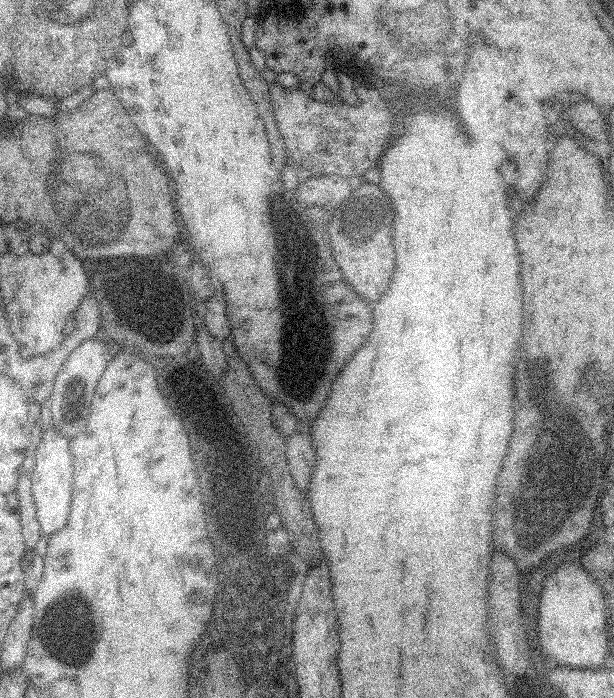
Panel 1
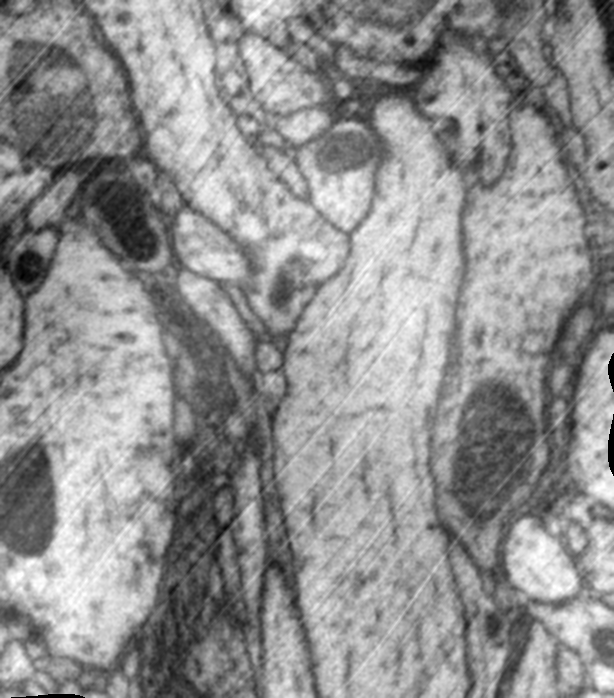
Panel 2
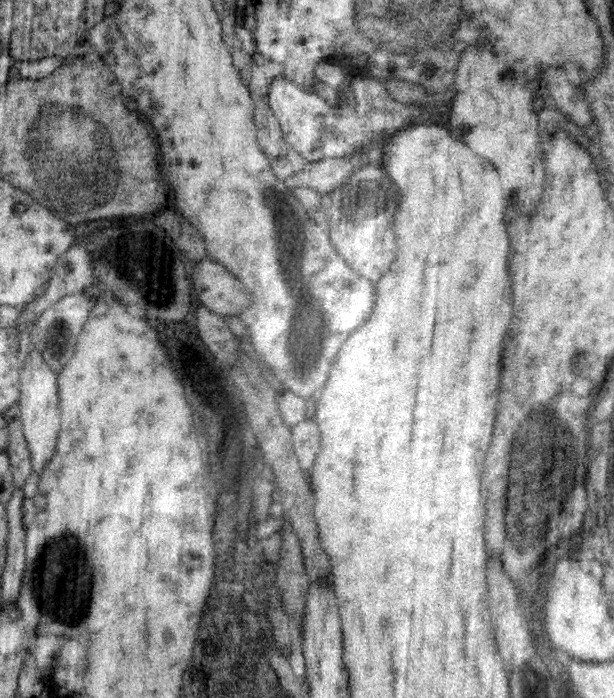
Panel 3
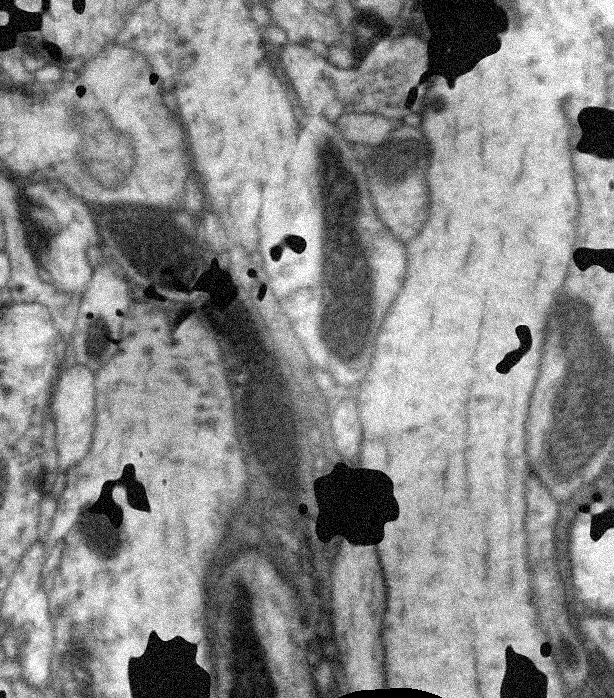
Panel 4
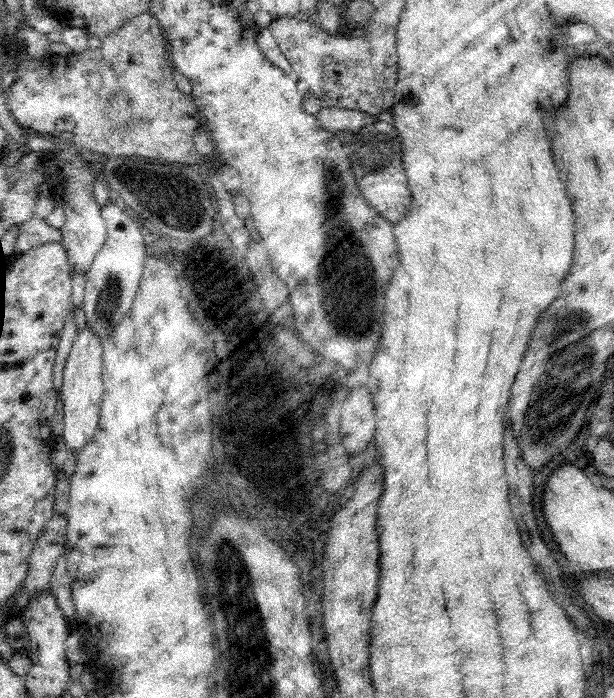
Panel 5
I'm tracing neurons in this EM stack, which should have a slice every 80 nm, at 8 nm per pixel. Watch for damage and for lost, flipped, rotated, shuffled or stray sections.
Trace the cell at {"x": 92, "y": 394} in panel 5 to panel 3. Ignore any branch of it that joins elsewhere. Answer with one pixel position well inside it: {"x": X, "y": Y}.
{"x": 40, "y": 410}

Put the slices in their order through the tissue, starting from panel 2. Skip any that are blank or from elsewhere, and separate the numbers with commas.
2, 3, 1, 4, 5

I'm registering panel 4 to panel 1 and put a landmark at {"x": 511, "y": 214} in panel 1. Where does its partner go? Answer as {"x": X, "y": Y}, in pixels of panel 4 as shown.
{"x": 567, "y": 160}

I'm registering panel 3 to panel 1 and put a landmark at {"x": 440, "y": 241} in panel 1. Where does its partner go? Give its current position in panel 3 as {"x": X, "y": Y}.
{"x": 435, "y": 228}

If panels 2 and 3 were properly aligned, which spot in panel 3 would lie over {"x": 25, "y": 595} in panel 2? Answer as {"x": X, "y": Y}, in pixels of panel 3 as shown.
{"x": 58, "y": 662}

